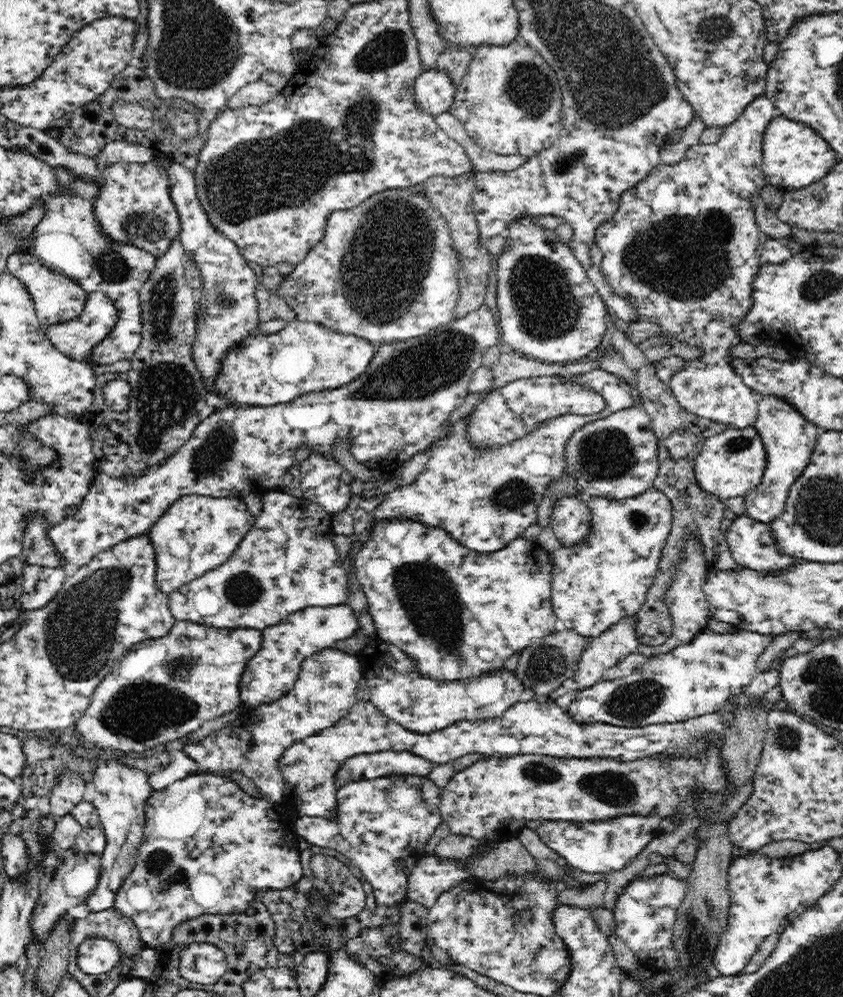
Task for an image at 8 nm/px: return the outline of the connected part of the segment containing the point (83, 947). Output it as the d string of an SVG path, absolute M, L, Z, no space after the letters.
M88 938L80 944L77 952L79 967L88 974L104 975L114 970L126 958L115 940Z

